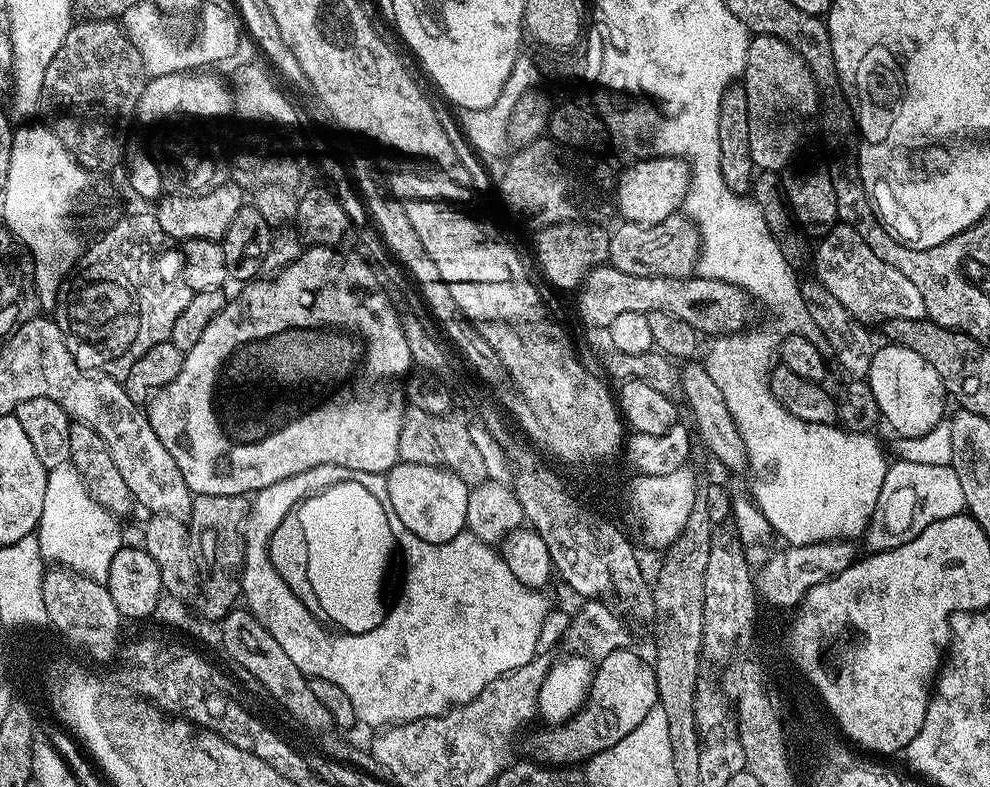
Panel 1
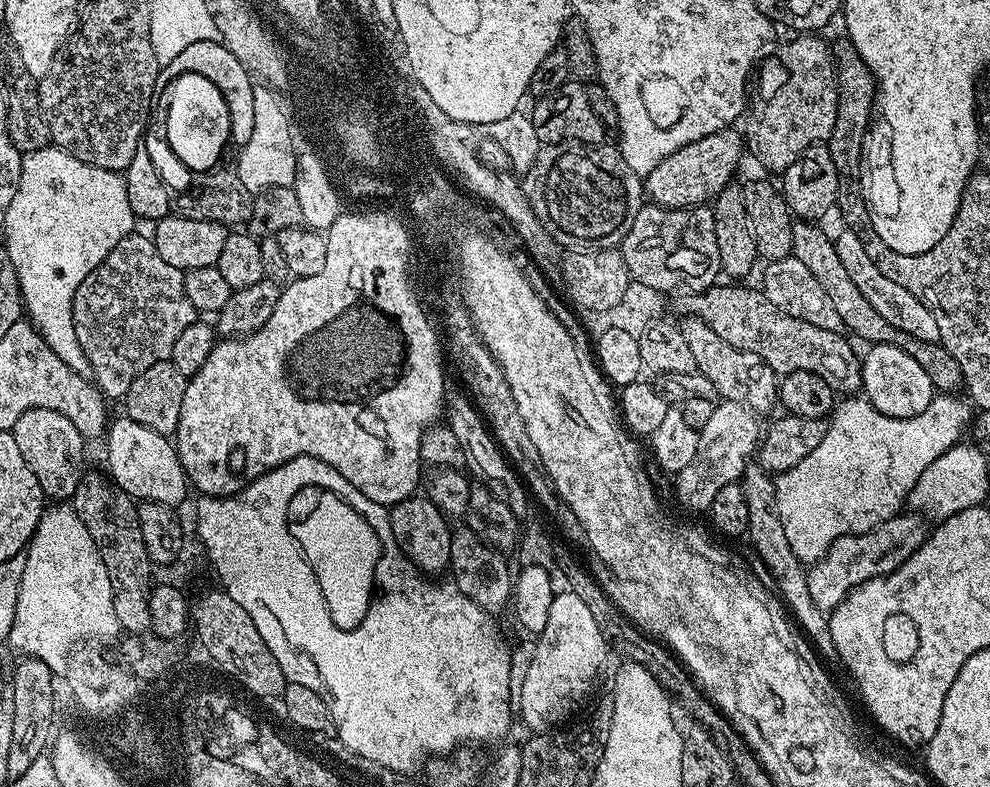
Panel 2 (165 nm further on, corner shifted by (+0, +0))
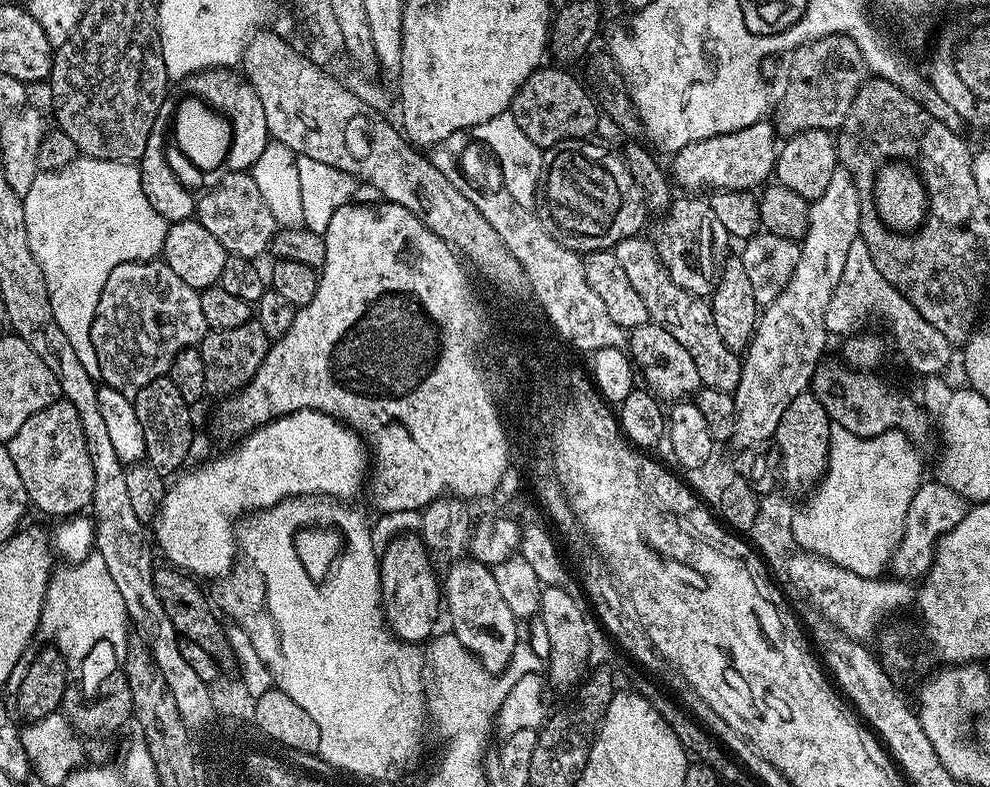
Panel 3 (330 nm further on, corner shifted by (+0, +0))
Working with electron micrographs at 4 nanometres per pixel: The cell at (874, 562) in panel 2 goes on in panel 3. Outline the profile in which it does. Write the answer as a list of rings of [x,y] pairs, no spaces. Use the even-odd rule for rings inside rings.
[[[935,478],[929,480],[929,484],[928,481],[921,483],[914,494],[914,502],[910,502],[910,510],[904,523],[904,536],[896,547],[896,553],[892,555],[890,572],[897,580],[916,582],[923,578],[932,566],[940,537],[954,530],[954,526],[958,526],[958,522],[966,518],[970,507],[969,501],[963,500],[957,492],[950,490],[950,486],[941,484]]]

